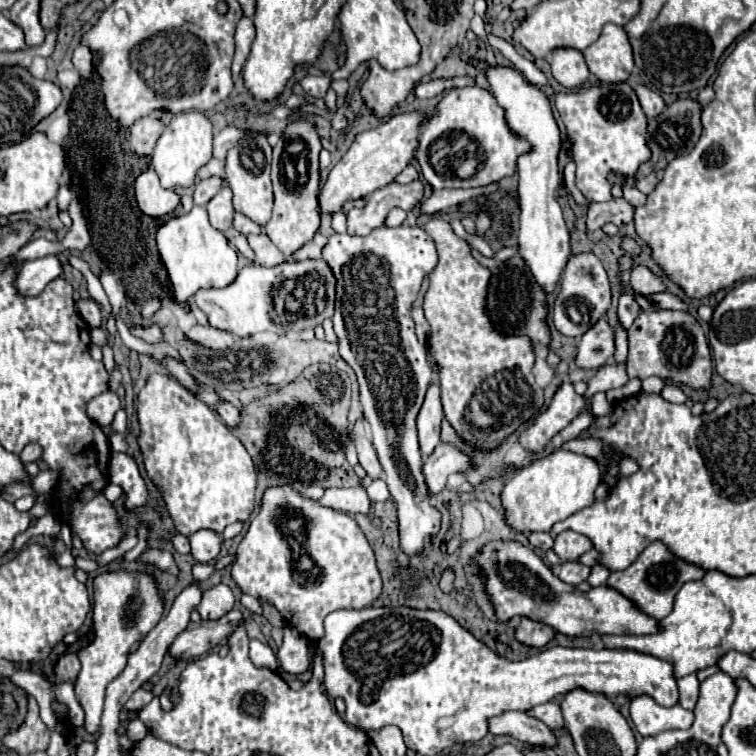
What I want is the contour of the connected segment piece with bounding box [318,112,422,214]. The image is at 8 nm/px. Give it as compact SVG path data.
M418 112L398 114L390 118L386 124L380 124L374 130L362 132L356 136L350 150L344 158L330 170L326 184L318 192L318 212L320 214L336 214L342 212L346 202L370 196L374 190L390 184L412 160L412 152L418 146L418 130L422 118Z

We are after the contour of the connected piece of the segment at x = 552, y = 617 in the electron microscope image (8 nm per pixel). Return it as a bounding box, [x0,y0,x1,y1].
[476,542,662,636]

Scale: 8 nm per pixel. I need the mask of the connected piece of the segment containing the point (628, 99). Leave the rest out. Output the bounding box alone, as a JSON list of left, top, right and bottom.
[554,84,650,202]

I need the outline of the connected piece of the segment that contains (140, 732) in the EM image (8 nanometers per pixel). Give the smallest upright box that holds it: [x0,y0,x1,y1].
[126,716,148,742]

